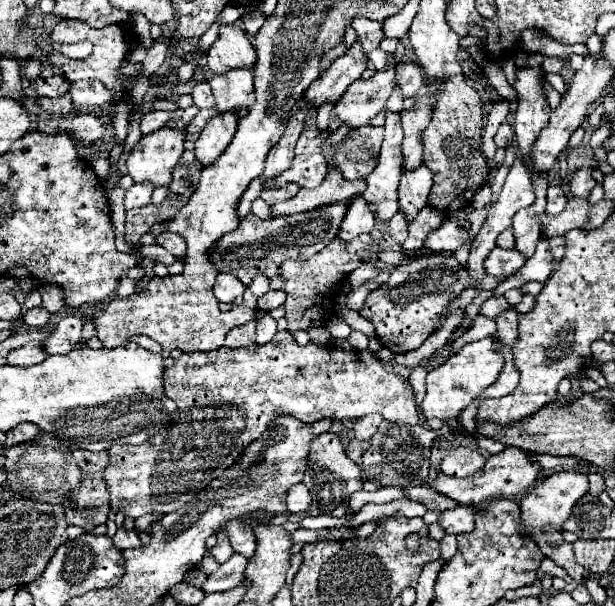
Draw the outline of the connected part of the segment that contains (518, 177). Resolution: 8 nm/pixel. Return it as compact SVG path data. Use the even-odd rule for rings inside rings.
M520 158L514 160L514 164L510 166L510 172L506 176L506 182L502 186L502 192L498 196L498 200L490 206L488 210L488 218L484 222L484 226L480 228L476 240L472 242L472 250L470 250L470 258L468 258L468 274L470 278L474 280L480 280L486 276L486 270L484 270L484 260L486 256L490 254L490 250L496 246L496 238L500 232L504 232L506 228L512 226L512 216L520 210L520 208L526 208L534 202L534 194L532 194L532 174L528 174L528 166L524 166L524 162L520 162Z

